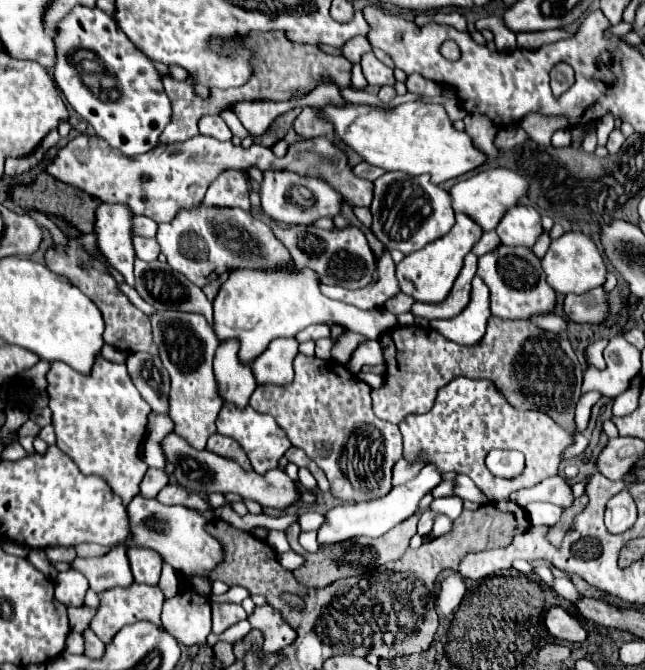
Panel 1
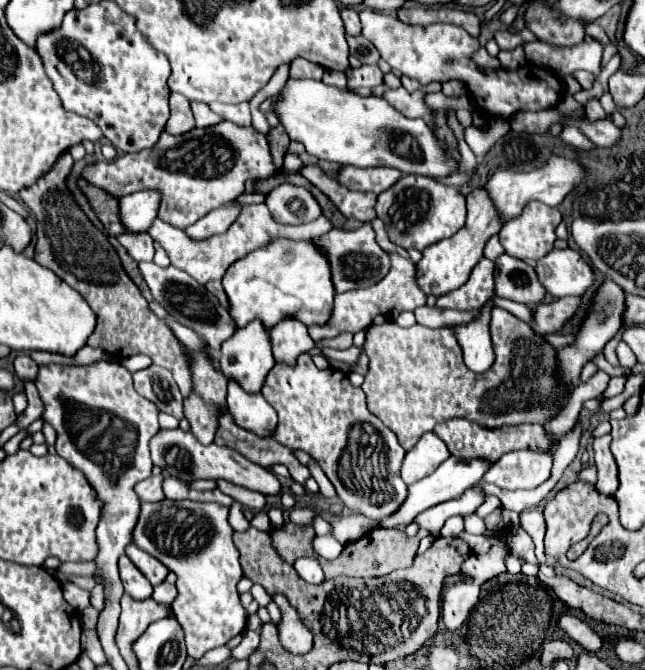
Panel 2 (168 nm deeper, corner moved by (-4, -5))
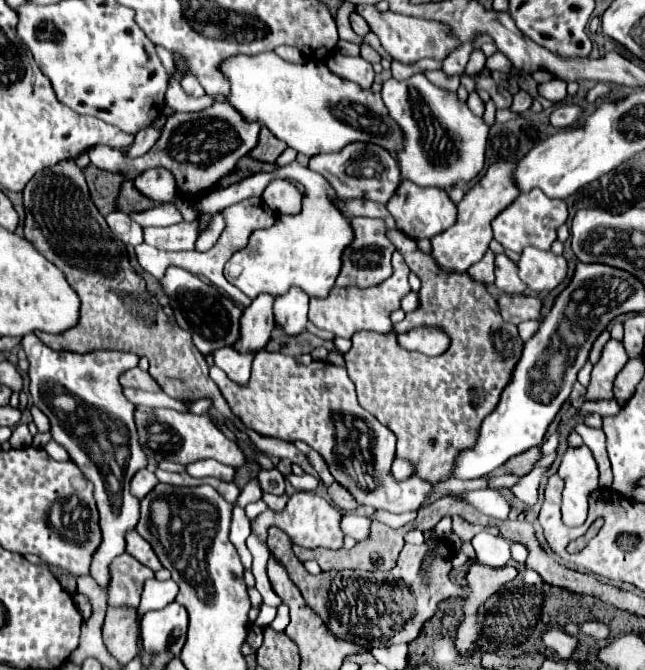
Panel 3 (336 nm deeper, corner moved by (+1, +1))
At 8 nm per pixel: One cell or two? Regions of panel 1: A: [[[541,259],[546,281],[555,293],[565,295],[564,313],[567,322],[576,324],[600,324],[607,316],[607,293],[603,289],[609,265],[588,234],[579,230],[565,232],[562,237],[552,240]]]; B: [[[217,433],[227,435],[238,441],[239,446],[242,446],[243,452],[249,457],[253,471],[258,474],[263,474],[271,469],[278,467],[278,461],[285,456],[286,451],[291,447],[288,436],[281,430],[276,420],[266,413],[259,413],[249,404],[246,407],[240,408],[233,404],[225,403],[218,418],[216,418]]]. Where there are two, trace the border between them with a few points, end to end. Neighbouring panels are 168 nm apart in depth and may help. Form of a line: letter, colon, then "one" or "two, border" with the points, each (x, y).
A: two, border (602, 286), (595, 286), (586, 292), (565, 295)
B: one

